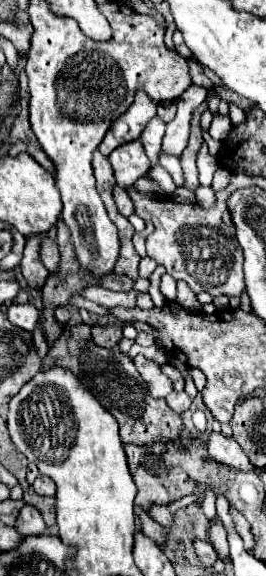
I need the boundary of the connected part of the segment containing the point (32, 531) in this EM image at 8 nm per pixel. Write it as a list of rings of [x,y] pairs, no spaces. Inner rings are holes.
[[[24,505],[18,513],[18,519],[16,519],[16,531],[26,537],[26,535],[38,535],[38,533],[46,533],[48,527],[40,515],[40,511],[32,505]]]

